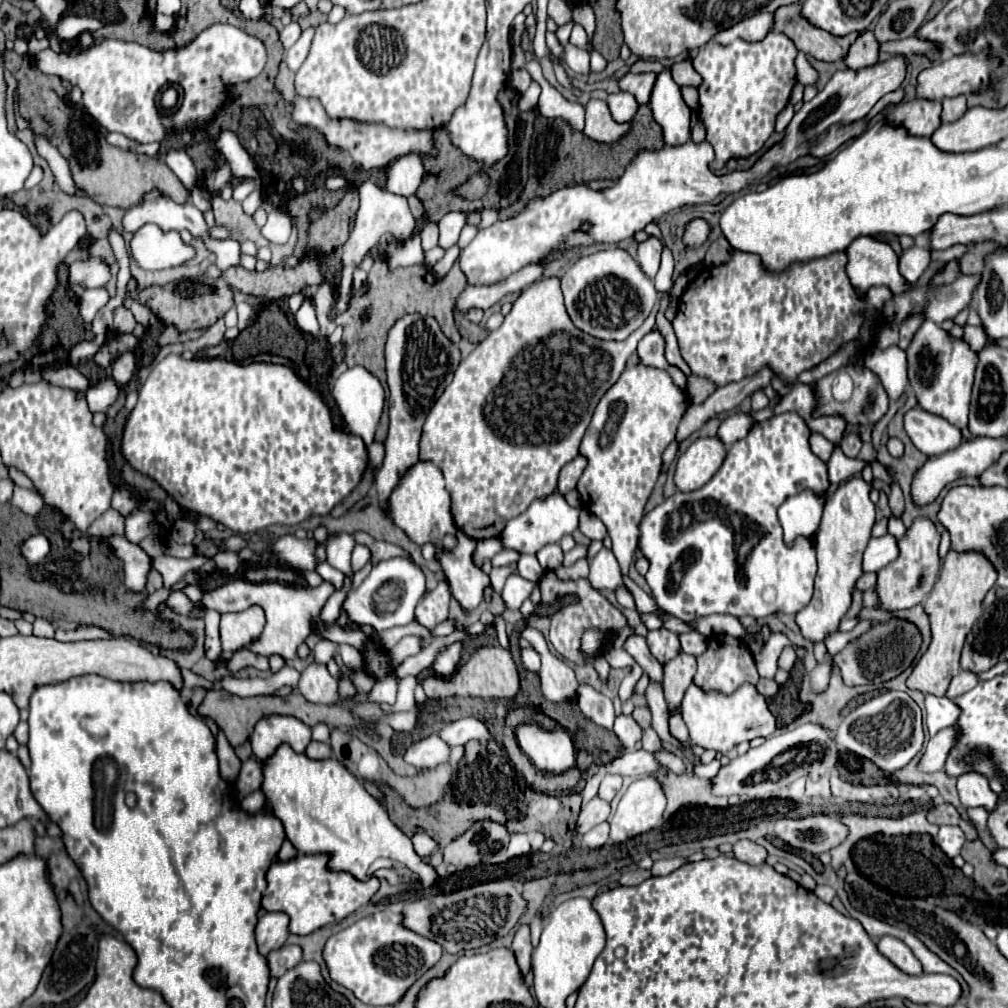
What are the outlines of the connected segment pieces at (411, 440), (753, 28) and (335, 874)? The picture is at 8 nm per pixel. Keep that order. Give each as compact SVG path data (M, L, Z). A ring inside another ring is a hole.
M411 313L391 327L385 345L385 369L389 383L389 435L385 439L383 465L375 475L379 509L383 513L389 511L389 495L399 485L401 477L419 461L421 427L433 403L439 399L447 383L451 383L459 361L459 349L443 335L439 323L433 317Z
M759 13L759 15L753 15L751 19L743 19L739 21L735 27L729 27L727 31L719 31L715 35L715 41L717 43L731 43L735 39L745 39L745 41L761 41L767 37L767 33L771 31L773 27L773 13Z
M297 855L289 861L275 861L267 871L267 889L261 907L267 911L283 911L289 915L289 933L307 935L329 923L339 923L369 903L379 889L379 879L355 879L345 871L327 871L327 855Z

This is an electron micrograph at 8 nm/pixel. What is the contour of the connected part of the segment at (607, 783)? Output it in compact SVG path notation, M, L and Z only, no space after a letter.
M607 773L607 775L603 777L603 781L601 781L601 785L599 785L599 793L597 793L597 795L599 795L603 801L611 801L619 789L621 789L621 777Z

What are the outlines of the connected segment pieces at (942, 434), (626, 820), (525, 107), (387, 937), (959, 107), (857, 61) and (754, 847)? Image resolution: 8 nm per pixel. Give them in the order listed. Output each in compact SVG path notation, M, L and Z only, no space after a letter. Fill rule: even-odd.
M921 407L911 409L905 415L905 431L909 433L913 445L927 457L947 453L961 445L961 431L939 415L927 413Z
M647 775L629 785L621 797L617 811L611 815L611 841L623 843L635 835L643 835L663 825L667 797L655 777Z
M533 81L529 85L529 89L525 93L521 93L521 101L519 101L521 111L533 111L537 107L537 99L539 99L539 85Z
M383 909L331 935L323 949L323 957L331 977L339 985L351 989L363 1003L377 1007L395 1003L415 979L439 961L441 951L439 943L407 929L401 911Z
M965 95L943 99L943 123L951 123L951 121L959 119L959 115L963 115L963 111L967 109L965 101L967 101Z
M865 31L851 45L851 49L845 57L845 65L849 69L863 69L863 67L875 65L877 59L879 59L879 43L877 43L877 39L873 37L871 31Z
M749 839L737 841L737 843L733 845L733 853L735 853L735 857L737 857L739 861L749 863L749 865L761 865L761 863L765 863L765 859L767 859L767 855L769 855L765 847L757 845L757 843L749 841Z

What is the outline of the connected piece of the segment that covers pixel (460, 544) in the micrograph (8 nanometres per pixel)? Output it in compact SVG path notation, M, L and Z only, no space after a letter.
M457 531L457 545L451 551L437 549L435 555L451 583L453 597L465 611L473 611L481 603L483 591L491 585L489 577L471 561L475 545L475 539L467 539L463 531Z

